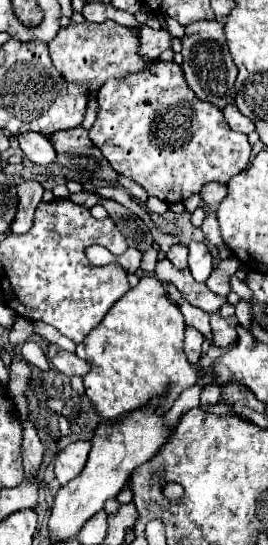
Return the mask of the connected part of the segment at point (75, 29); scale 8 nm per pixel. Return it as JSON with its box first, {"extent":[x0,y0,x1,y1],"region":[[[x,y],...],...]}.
{"extent":[48,20,148,92],"region":[[[106,20],[102,24],[84,22],[76,24],[70,22],[68,26],[60,28],[56,38],[48,42],[50,58],[56,70],[76,84],[84,84],[88,92],[98,92],[100,86],[108,78],[126,78],[128,74],[142,72],[148,64],[136,54],[138,50],[138,38],[132,34],[130,28],[120,26],[112,20]]]}

